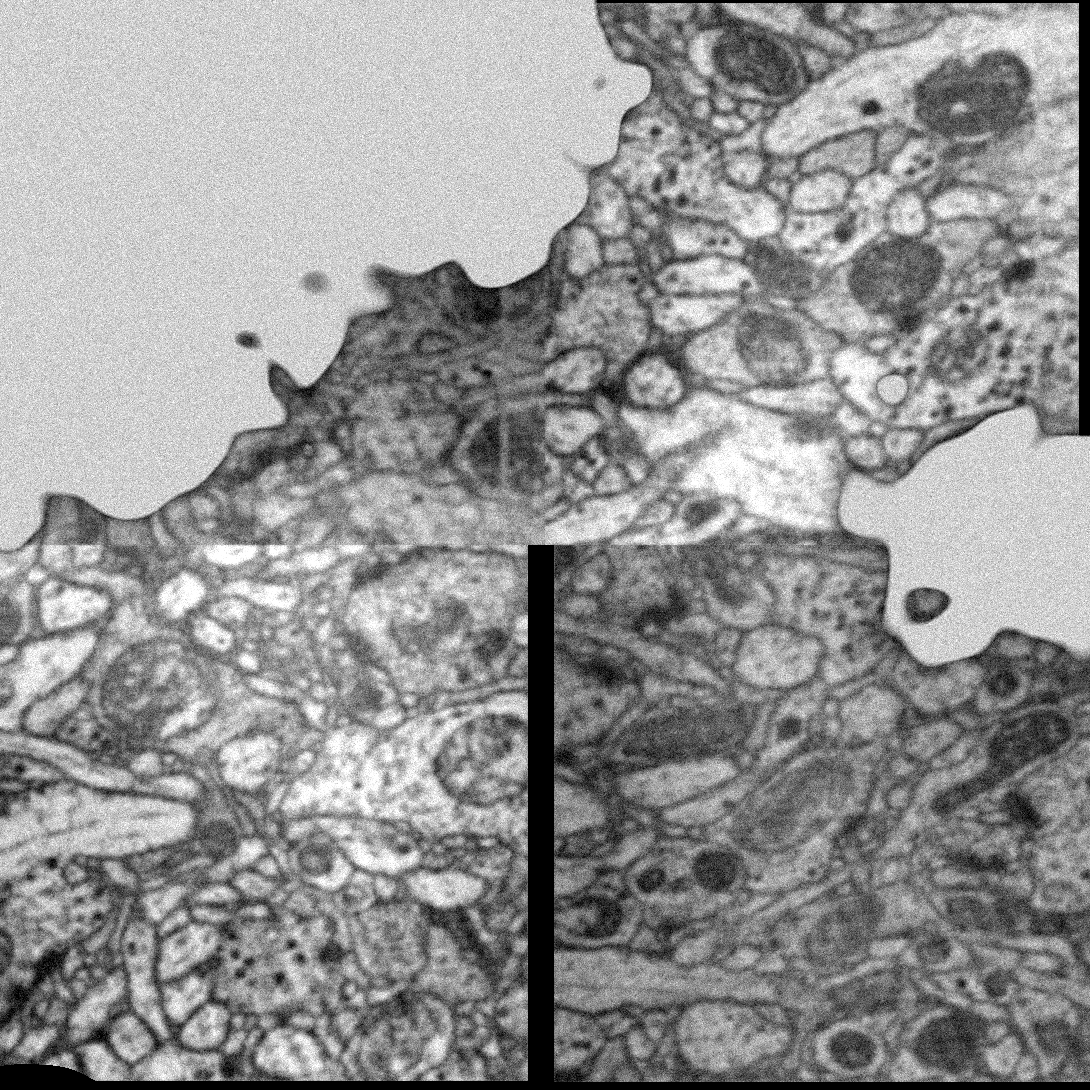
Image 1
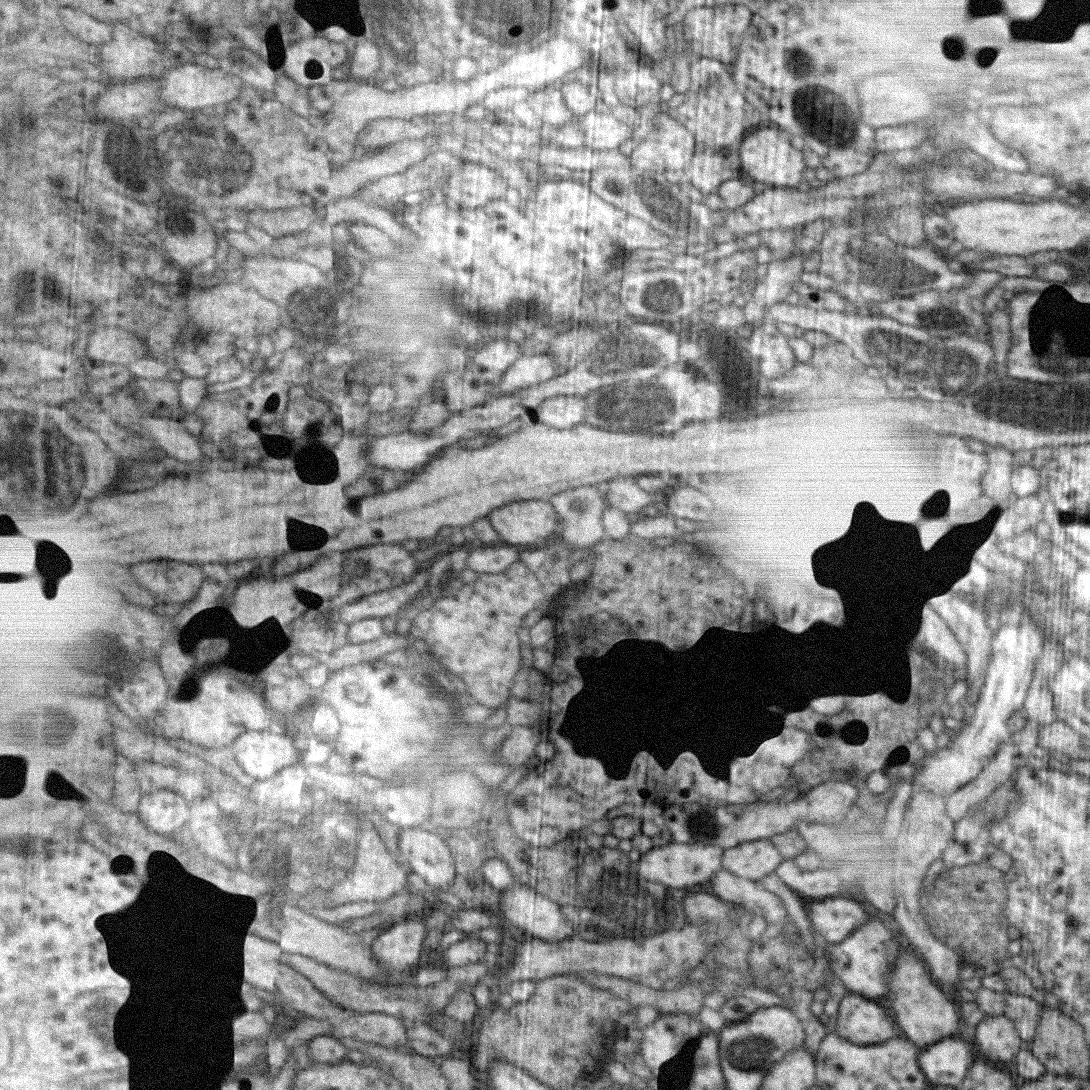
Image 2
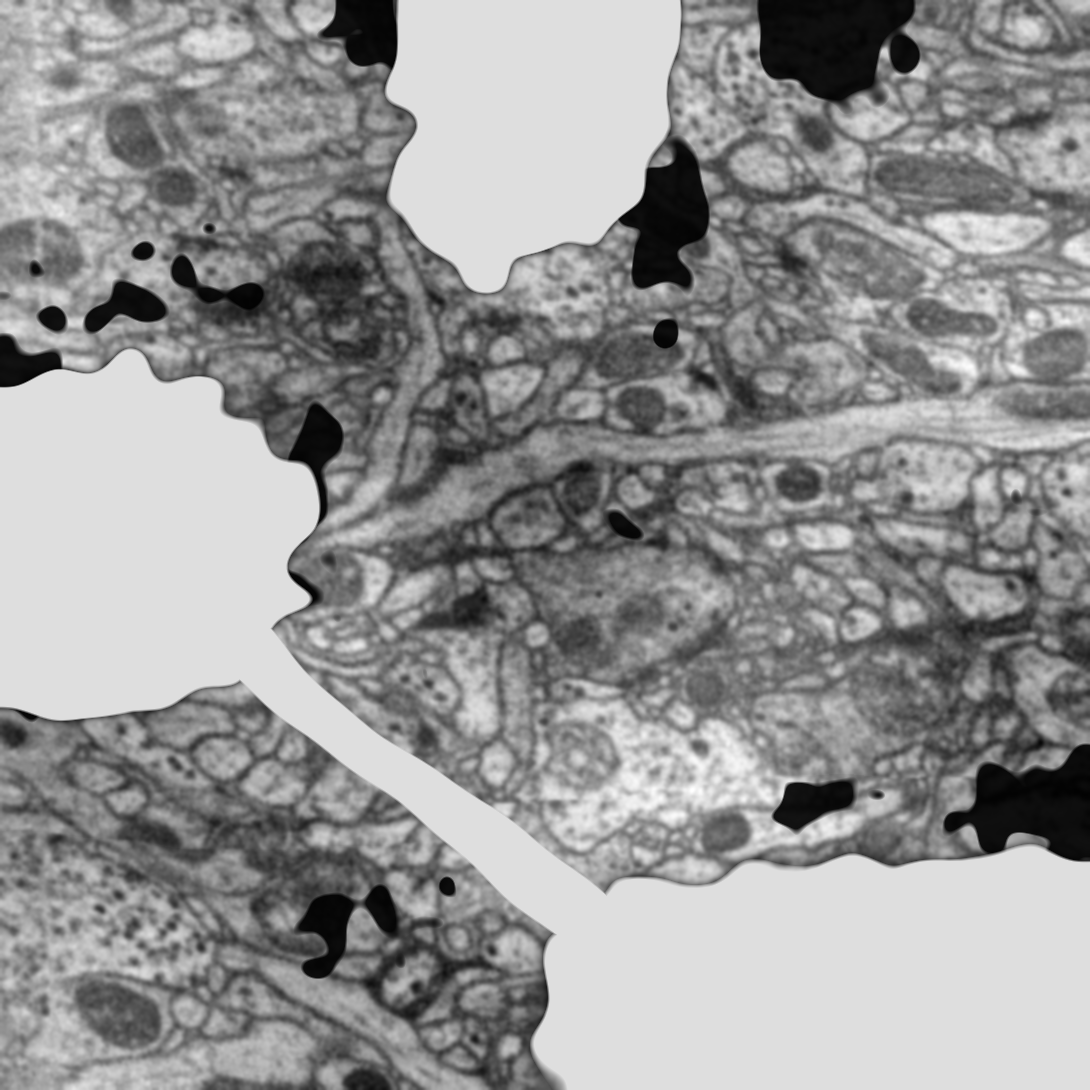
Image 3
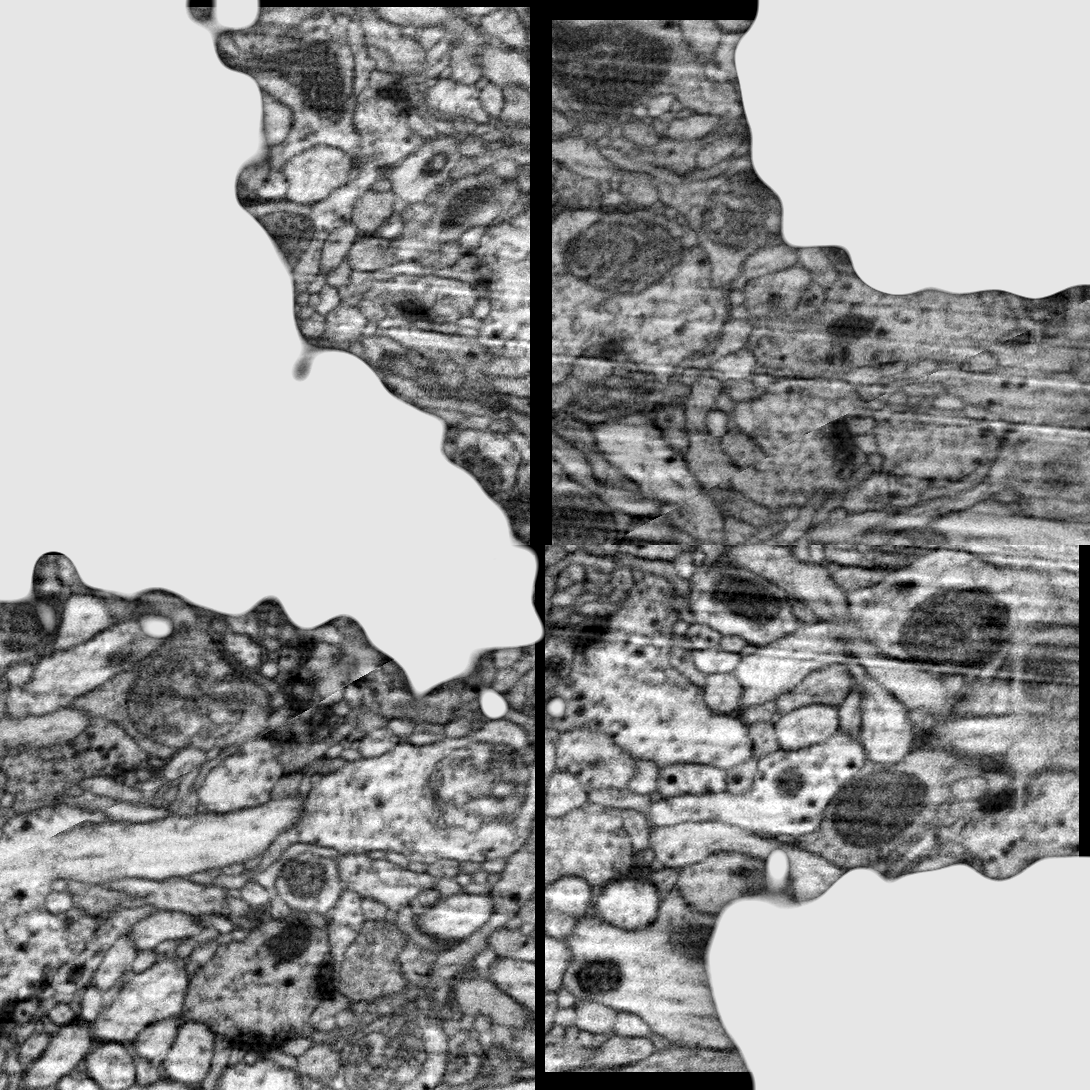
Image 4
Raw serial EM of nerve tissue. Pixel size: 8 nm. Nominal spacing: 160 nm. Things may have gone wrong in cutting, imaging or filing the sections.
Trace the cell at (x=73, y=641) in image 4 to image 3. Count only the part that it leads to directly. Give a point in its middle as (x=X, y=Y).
(x=977, y=596)

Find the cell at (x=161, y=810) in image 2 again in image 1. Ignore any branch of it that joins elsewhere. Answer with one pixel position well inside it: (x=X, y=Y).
(x=903, y=218)

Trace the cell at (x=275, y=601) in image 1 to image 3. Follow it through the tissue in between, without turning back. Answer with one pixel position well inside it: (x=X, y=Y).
(x=865, y=591)

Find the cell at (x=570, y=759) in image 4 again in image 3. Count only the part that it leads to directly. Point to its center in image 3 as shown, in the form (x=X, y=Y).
(x=473, y=638)

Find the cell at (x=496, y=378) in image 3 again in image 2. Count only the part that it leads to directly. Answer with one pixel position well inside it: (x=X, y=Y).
(x=532, y=370)

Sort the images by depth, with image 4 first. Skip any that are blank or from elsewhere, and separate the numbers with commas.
4, 1, 3, 2

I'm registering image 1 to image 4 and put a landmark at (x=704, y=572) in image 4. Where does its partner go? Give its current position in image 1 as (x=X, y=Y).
(x=723, y=38)

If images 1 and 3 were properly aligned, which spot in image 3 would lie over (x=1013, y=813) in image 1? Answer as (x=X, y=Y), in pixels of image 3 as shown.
(x=626, y=258)

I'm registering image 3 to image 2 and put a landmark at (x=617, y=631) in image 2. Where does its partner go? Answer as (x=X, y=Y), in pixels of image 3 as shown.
(x=612, y=634)

